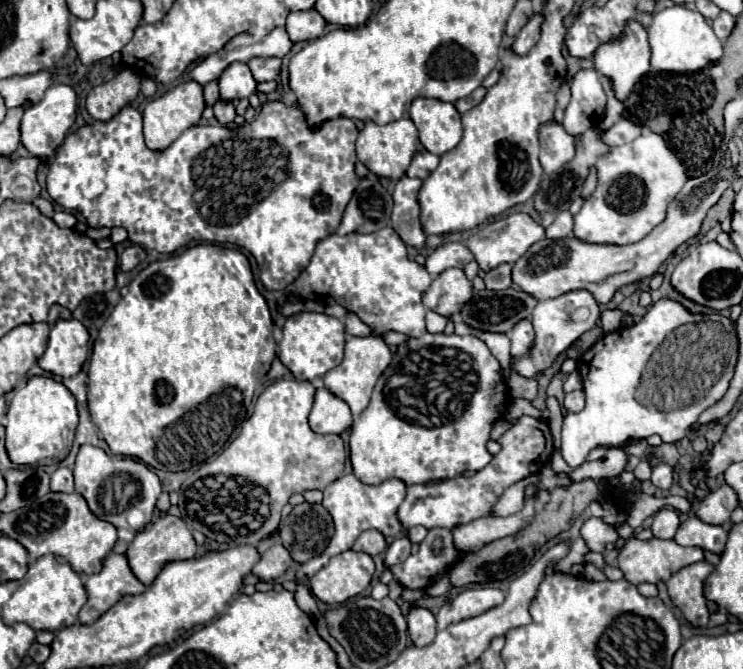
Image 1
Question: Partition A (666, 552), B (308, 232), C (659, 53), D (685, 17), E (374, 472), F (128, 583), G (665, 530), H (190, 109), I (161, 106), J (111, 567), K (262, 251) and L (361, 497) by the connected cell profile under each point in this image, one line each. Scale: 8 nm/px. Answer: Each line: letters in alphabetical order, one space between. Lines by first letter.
A
B K
C D
E
F J
G
H I
L

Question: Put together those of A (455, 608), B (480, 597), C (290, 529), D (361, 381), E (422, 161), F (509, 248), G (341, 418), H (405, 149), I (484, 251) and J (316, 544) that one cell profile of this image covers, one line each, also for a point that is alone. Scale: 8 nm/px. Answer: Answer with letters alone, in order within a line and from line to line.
A B
C J
D
E
F I
G
H

